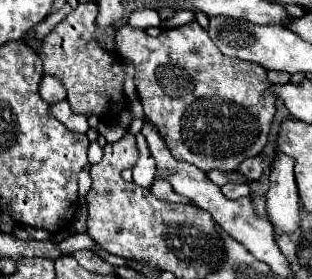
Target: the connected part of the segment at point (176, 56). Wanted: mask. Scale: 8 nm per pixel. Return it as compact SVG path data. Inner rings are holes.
M197 22L161 30L157 38L151 38L145 30L133 30L125 24L117 28L115 42L117 54L129 58L135 66L135 86L143 104L145 120L157 128L175 160L189 162L203 172L215 168L233 172L245 158L257 156L265 148L271 120L275 116L275 96L269 94L271 84L265 68L253 62L223 56L211 42L207 30L203 30Z

